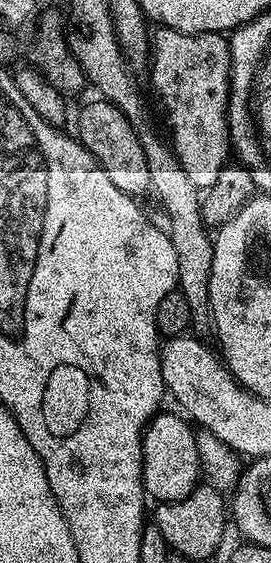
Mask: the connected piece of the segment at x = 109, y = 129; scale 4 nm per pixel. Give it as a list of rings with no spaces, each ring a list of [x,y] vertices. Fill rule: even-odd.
[[[105,100],[97,101],[88,103],[79,112],[77,141],[81,142],[85,150],[98,161],[104,172],[108,172],[112,184],[116,184],[120,192],[131,196],[147,193],[150,190],[150,177],[138,131],[132,128],[132,124],[126,119],[124,112],[120,112],[120,108]]]

